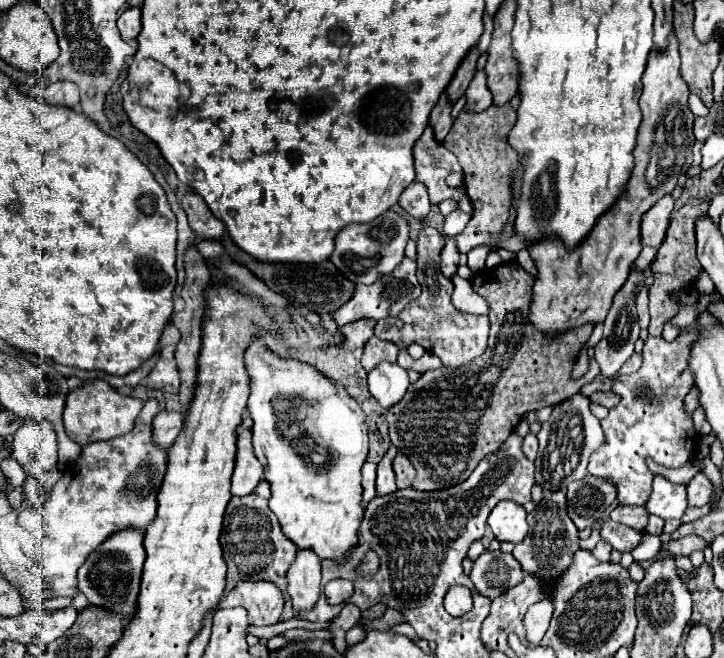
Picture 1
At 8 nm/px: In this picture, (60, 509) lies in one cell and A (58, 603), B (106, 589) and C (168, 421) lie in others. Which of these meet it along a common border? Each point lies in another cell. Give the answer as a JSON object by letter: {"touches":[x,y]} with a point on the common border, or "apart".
{"A":{"touches":[60,596]},"B":{"touches":[99,547]},"C":{"touches":[153,435]}}

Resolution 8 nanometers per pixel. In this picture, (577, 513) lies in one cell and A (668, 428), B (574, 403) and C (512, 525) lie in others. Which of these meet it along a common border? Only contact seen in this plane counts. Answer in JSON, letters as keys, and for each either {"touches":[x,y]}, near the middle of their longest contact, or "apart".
{"A":{"touches":[597,476]},"B":{"touches":[576,480]},"C":"apart"}

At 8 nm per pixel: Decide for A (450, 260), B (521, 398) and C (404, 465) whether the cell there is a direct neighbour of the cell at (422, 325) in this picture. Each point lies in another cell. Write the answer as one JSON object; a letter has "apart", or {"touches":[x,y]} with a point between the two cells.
{"A":{"touches":[439,261]},"B":{"touches":[478,356]},"C":"apart"}

